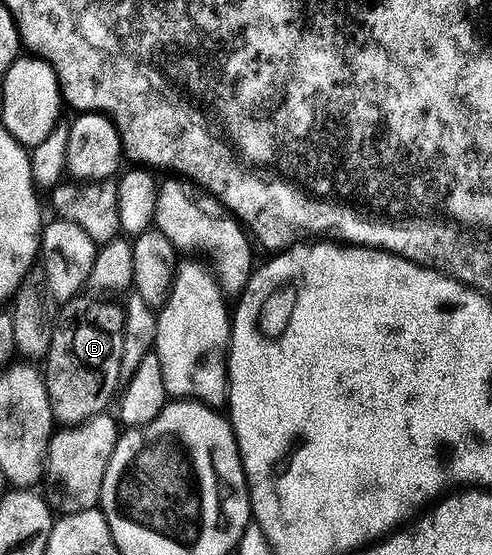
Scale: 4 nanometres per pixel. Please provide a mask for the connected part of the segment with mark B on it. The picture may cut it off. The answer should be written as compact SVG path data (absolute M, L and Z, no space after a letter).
M80 294L66 301L58 309L53 338L45 357L45 379L49 406L60 425L70 426L83 420L93 418L99 412L107 412L107 403L114 401L120 387L119 371L121 370L122 338L124 322L124 305L114 304L114 299L100 298L98 295Z

